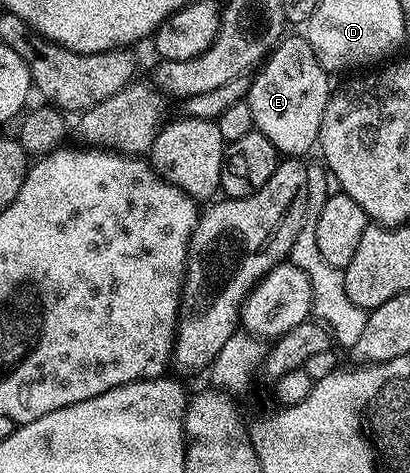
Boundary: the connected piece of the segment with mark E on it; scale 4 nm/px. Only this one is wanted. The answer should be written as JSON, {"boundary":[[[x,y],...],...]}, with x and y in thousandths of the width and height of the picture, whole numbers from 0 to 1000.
{"boundary":[[[693,74],[620,154],[598,205],[607,233],[617,233],[620,277],[656,292],[693,332],[746,332],[746,321],[778,300],[783,249],[812,192],[807,169],[773,131],[773,114],[763,114],[746,74]]]}

